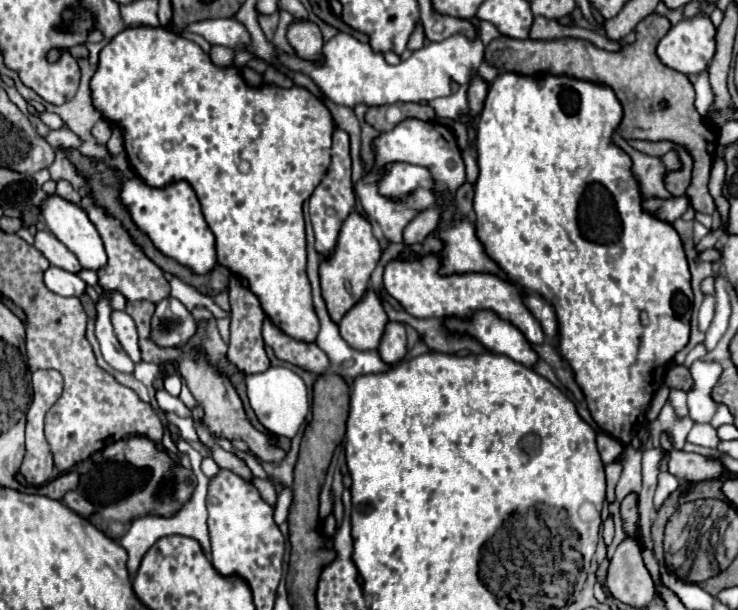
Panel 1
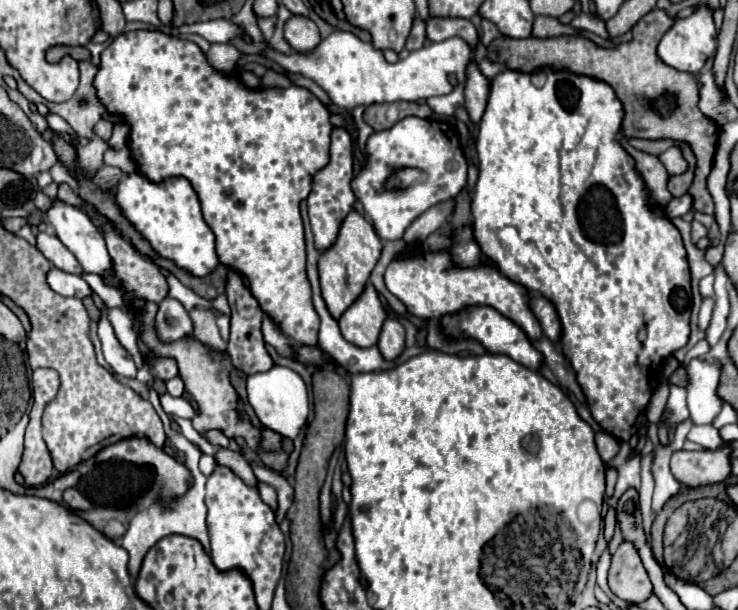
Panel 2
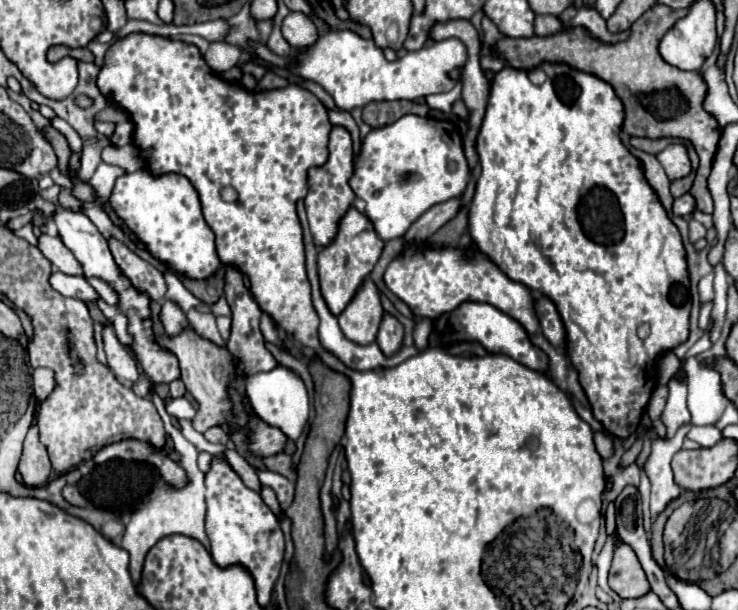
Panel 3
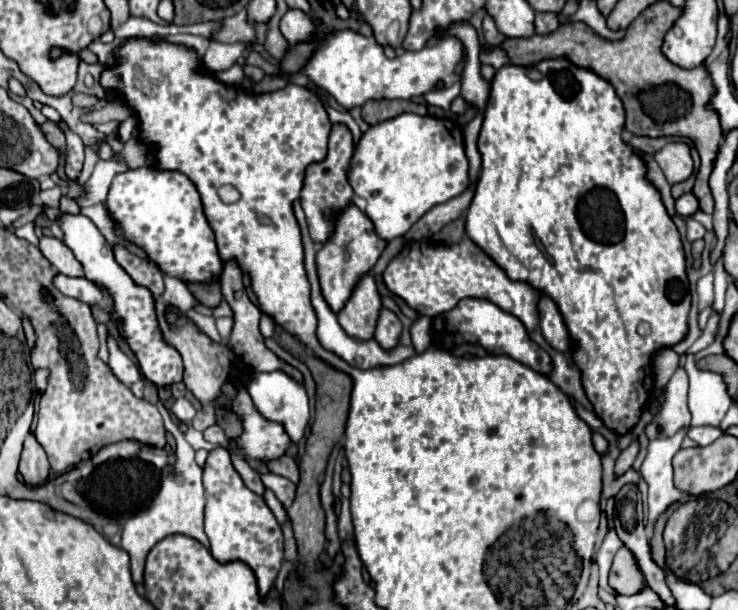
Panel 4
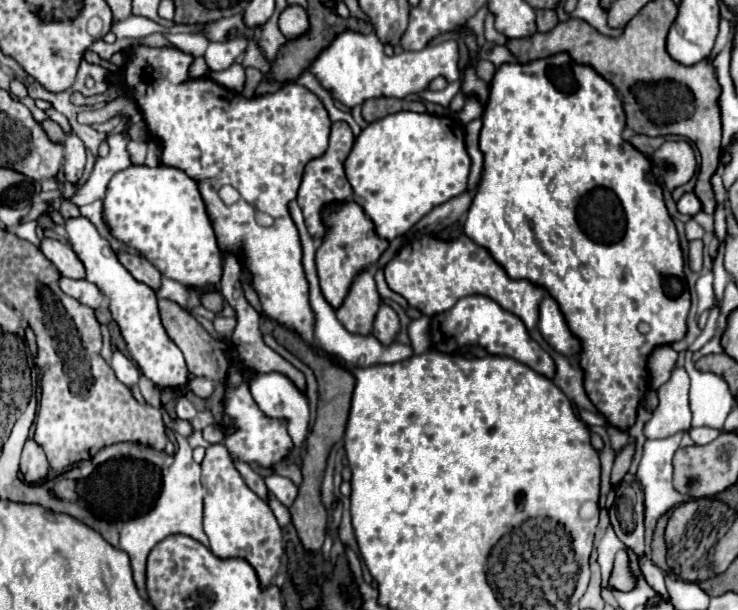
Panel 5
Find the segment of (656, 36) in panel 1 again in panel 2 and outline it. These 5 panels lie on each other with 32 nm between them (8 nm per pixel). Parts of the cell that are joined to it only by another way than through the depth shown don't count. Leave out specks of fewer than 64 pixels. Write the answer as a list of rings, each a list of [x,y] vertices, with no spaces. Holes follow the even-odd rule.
[[[652,10],[632,28],[634,40],[620,44],[614,50],[600,48],[582,36],[560,36],[560,38],[544,38],[544,40],[540,38],[514,40],[514,38],[502,36],[488,46],[488,60],[498,62],[498,64],[508,62],[510,70],[526,72],[526,74],[546,68],[546,66],[556,68],[556,70],[566,68],[572,74],[596,78],[596,80],[610,84],[618,100],[624,106],[624,120],[622,120],[620,132],[626,138],[646,138],[646,140],[670,138],[676,142],[686,142],[692,148],[696,156],[696,170],[694,170],[694,182],[688,194],[694,200],[694,210],[704,212],[704,214],[714,214],[714,202],[706,188],[706,178],[712,170],[712,160],[714,160],[716,140],[718,140],[718,124],[706,118],[698,110],[696,106],[698,86],[692,80],[692,76],[666,66],[656,54],[658,40],[670,30],[672,24],[674,24],[672,18],[668,18],[662,10]],[[662,94],[670,94],[670,96],[662,96]],[[652,102],[656,102],[658,112],[670,112],[670,114],[658,114],[652,108]]]

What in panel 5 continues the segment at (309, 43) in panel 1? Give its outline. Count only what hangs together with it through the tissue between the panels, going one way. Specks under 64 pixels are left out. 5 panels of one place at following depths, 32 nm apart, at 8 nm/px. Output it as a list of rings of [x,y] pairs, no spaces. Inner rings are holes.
[[[288,6],[282,14],[280,14],[280,32],[292,40],[292,36],[304,36],[304,32],[308,32],[310,28],[310,20],[304,8],[300,6]]]

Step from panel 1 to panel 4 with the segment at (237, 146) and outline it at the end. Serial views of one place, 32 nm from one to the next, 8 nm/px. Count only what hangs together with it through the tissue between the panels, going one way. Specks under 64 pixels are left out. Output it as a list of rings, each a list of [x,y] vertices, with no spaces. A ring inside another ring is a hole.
[[[128,38],[122,46],[114,50],[112,58],[114,64],[102,72],[100,86],[106,92],[112,90],[126,106],[136,112],[138,140],[146,146],[152,146],[150,152],[154,156],[154,166],[158,170],[182,172],[196,184],[204,204],[206,220],[216,234],[220,258],[224,262],[238,262],[240,270],[250,276],[260,310],[266,312],[280,328],[296,336],[302,344],[314,350],[314,356],[328,362],[332,368],[342,370],[344,366],[348,366],[336,354],[324,350],[316,338],[318,318],[310,304],[310,282],[304,270],[302,236],[300,226],[296,224],[296,216],[292,212],[292,204],[300,198],[300,192],[304,188],[304,172],[308,164],[324,160],[328,150],[328,134],[332,124],[320,98],[308,88],[296,84],[288,84],[286,88],[276,92],[246,94],[234,86],[222,84],[212,74],[208,74],[206,68],[200,70],[202,62],[196,50],[186,48],[182,44],[172,44],[168,40]],[[248,156],[250,172],[246,170]],[[224,184],[234,184],[234,188],[240,192],[240,200],[236,204],[224,204],[220,200],[218,188]],[[262,216],[270,218],[270,222],[260,222]]]

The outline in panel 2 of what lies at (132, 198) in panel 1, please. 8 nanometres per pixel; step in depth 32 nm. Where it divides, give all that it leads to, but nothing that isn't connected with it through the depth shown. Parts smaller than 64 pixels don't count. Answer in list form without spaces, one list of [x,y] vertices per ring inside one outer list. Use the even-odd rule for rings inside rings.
[[[134,172],[118,182],[114,198],[124,216],[160,256],[174,260],[194,276],[206,276],[218,266],[214,234],[204,222],[198,196],[186,178],[168,178],[162,184],[152,184],[142,174]]]

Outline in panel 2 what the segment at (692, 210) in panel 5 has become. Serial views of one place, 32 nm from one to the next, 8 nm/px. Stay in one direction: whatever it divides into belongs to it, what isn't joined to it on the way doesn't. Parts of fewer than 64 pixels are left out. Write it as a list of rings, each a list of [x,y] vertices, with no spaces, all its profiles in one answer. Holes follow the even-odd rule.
[[[684,194],[684,196],[680,196],[680,198],[672,198],[672,200],[666,204],[664,216],[666,216],[668,220],[672,220],[672,218],[678,218],[678,216],[684,216],[690,208],[692,208],[692,198],[690,198],[688,194]]]

